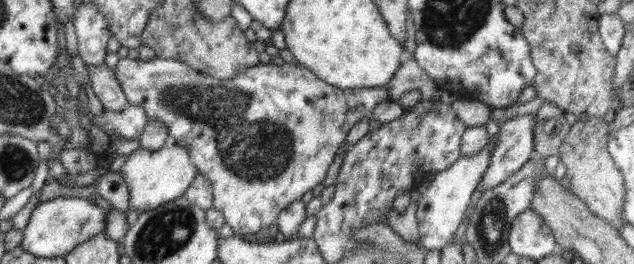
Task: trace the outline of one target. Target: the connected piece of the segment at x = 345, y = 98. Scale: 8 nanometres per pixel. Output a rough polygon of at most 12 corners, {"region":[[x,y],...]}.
{"region":[[120,59],[234,232],[323,183],[389,85]]}

